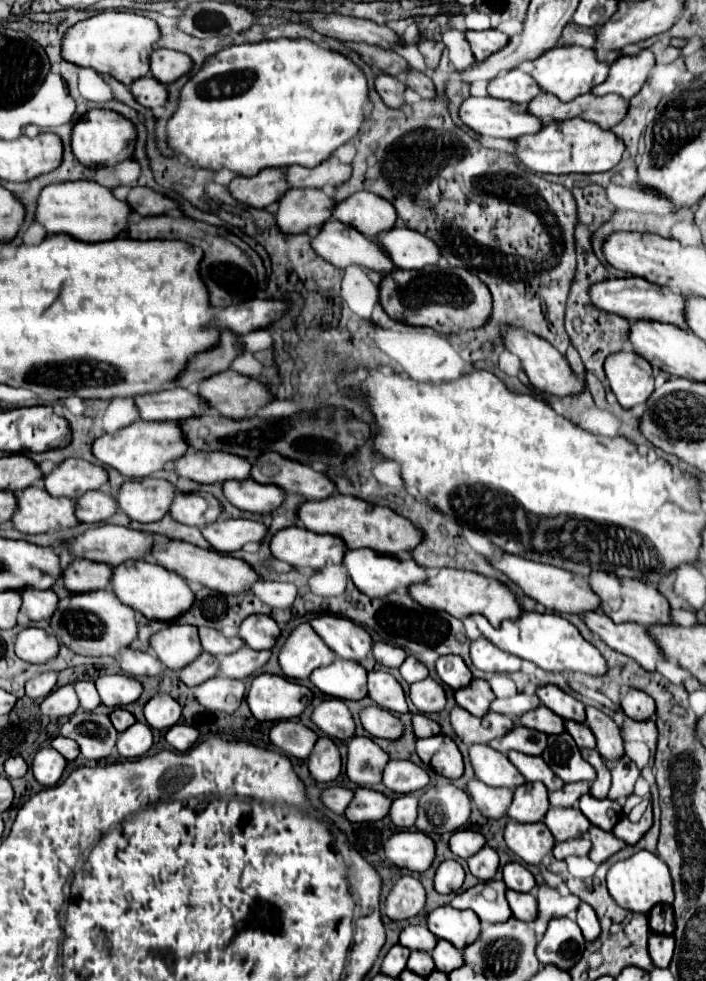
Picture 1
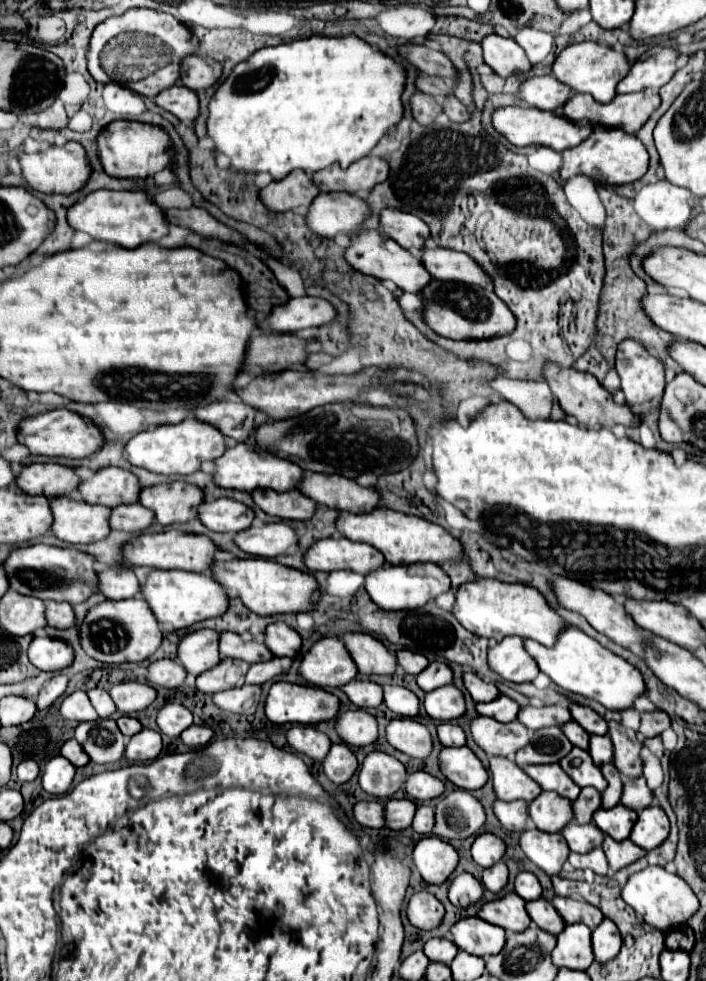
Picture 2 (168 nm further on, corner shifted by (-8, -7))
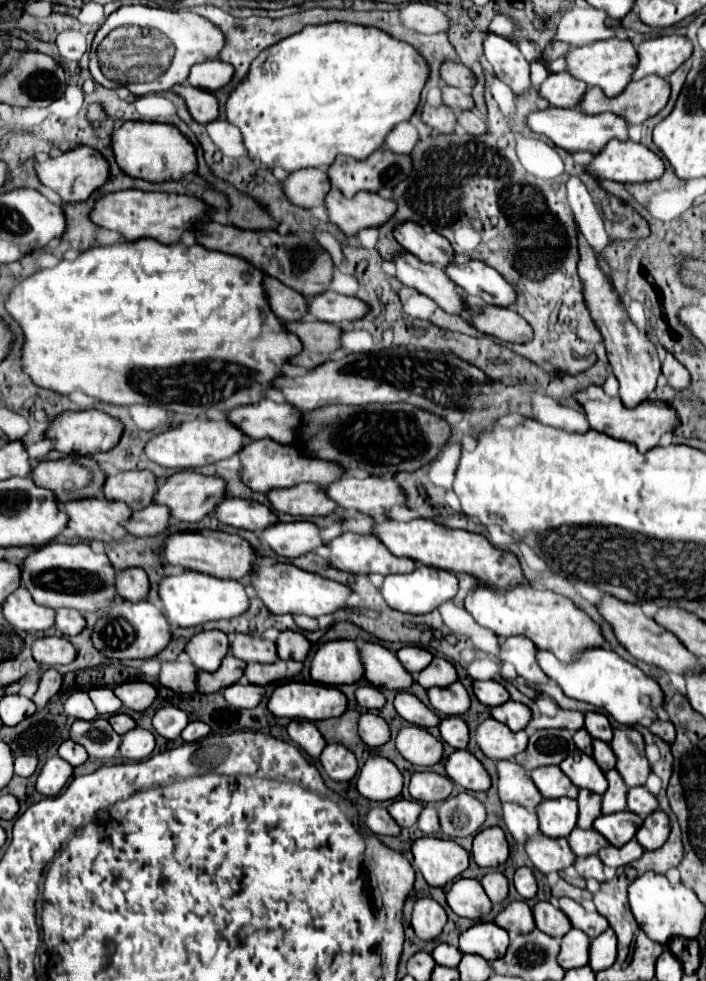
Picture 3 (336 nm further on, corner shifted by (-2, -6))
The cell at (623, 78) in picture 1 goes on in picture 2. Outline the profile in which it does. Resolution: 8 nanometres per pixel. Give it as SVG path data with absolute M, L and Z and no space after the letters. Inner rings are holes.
M653 47L653 49L649 49L649 59L639 59L639 61L633 63L629 75L617 85L617 93L641 91L645 87L649 87L649 89L661 89L675 75L675 71L677 71L677 65L675 65L677 59L679 59L679 51L677 49L671 49L671 47Z

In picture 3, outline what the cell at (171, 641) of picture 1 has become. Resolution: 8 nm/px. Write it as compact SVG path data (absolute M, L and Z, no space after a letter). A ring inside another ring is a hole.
M221 630L199 632L187 642L185 652L189 654L195 668L213 672L229 652L229 636Z

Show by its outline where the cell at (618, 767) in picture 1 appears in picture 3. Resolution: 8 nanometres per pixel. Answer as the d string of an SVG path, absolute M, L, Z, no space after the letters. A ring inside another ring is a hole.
M633 786L627 792L627 810L645 818L657 808L657 798L645 786Z

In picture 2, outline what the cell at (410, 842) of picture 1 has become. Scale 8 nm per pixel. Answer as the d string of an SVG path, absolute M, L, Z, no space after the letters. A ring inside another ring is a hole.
M425 837L415 845L413 861L427 883L441 885L457 869L459 855L447 841L439 837Z

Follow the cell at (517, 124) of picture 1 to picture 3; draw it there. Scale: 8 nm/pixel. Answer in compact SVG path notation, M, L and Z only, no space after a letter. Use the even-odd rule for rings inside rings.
M545 108L545 110L537 110L533 114L529 114L527 118L527 126L531 132L547 136L555 146L567 150L567 152L599 152L611 138L619 138L619 140L627 140L627 124L623 124L621 118L615 118L615 114L579 114L579 110L575 108Z

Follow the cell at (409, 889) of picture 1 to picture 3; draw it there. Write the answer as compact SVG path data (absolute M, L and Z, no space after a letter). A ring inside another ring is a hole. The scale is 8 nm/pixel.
M417 898L413 906L411 926L421 940L433 940L441 934L447 922L445 910L433 898Z

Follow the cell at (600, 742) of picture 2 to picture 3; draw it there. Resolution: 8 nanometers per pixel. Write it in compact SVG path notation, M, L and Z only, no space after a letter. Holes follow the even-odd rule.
M593 740L593 758L601 770L615 768L615 754L613 754L611 746L603 740Z

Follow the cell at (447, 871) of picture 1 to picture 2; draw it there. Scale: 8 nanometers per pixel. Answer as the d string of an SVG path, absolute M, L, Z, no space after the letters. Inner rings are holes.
M461 873L459 877L453 879L449 887L449 901L455 907L469 907L475 905L483 897L485 887L471 875L471 873Z

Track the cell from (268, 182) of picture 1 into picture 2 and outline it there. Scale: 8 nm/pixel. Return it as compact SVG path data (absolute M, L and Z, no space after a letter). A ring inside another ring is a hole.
M293 171L281 181L273 181L261 191L261 201L271 211L291 211L297 207L309 207L319 195L319 187L305 171Z

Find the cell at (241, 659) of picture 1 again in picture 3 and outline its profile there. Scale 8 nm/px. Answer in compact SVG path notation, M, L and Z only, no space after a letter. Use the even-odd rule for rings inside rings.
M277 660L271 664L259 664L259 662L251 662L245 666L243 676L247 678L247 682L251 684L261 684L267 686L271 682L283 680L283 678L291 678L293 674L297 674L301 670L301 662L297 660Z

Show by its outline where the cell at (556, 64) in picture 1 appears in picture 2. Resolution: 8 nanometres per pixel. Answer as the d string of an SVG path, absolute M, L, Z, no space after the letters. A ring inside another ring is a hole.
M587 41L565 47L553 63L553 75L577 93L591 93L599 103L609 103L617 95L615 87L629 73L629 67L631 63L627 61L627 55L623 51L615 51L601 43Z

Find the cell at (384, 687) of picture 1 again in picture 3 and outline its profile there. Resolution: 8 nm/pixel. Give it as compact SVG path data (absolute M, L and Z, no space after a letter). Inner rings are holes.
M405 690L397 692L397 696L393 700L393 706L395 706L397 714L403 720L411 722L411 724L419 724L419 726L427 726L429 728L429 726L437 726L441 722L423 702L419 702L417 696L413 696L413 694L405 692Z

